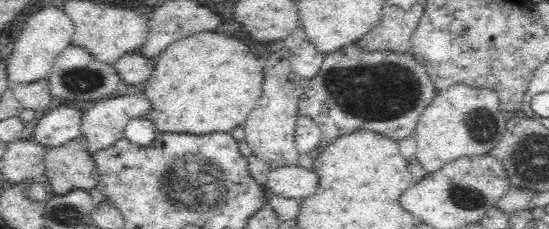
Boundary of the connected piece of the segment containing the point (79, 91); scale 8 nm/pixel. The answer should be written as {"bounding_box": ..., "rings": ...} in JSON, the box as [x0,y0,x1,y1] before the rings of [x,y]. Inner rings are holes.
{"bounding_box":[47,46,122,104],"rings":[[[81,46],[68,47],[57,59],[47,76],[50,84],[51,98],[63,98],[66,104],[77,100],[96,100],[109,98],[122,82],[117,67],[111,63],[99,61],[87,49]]]}

